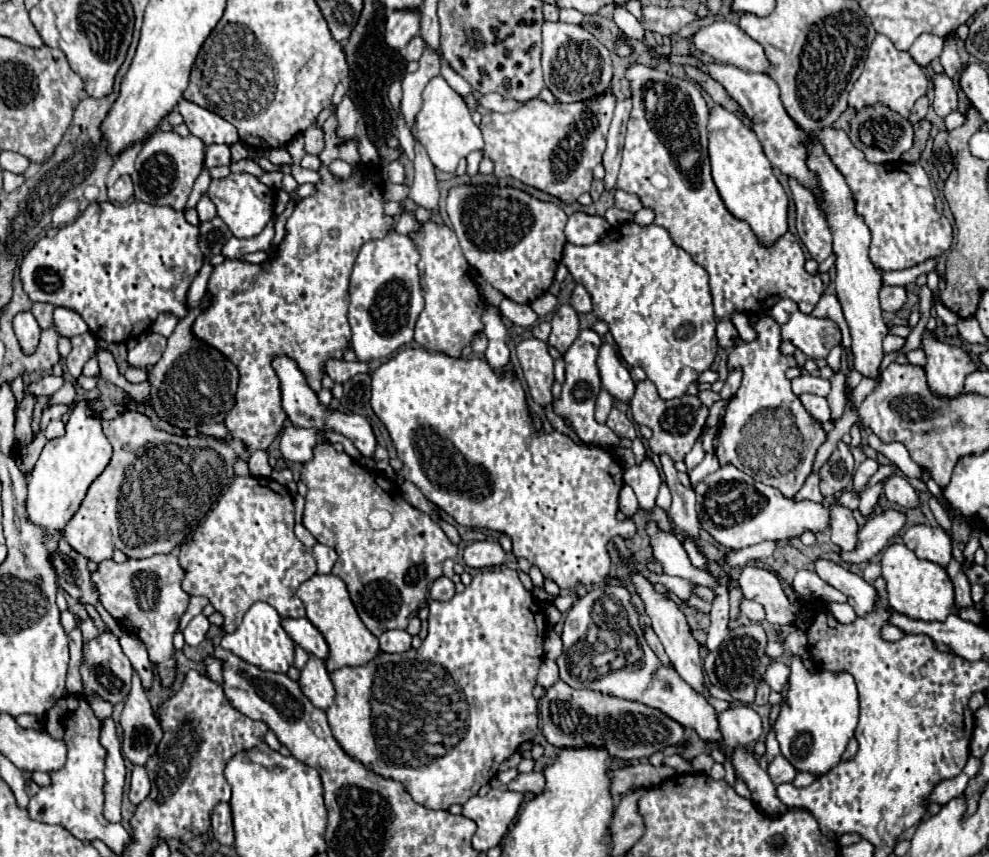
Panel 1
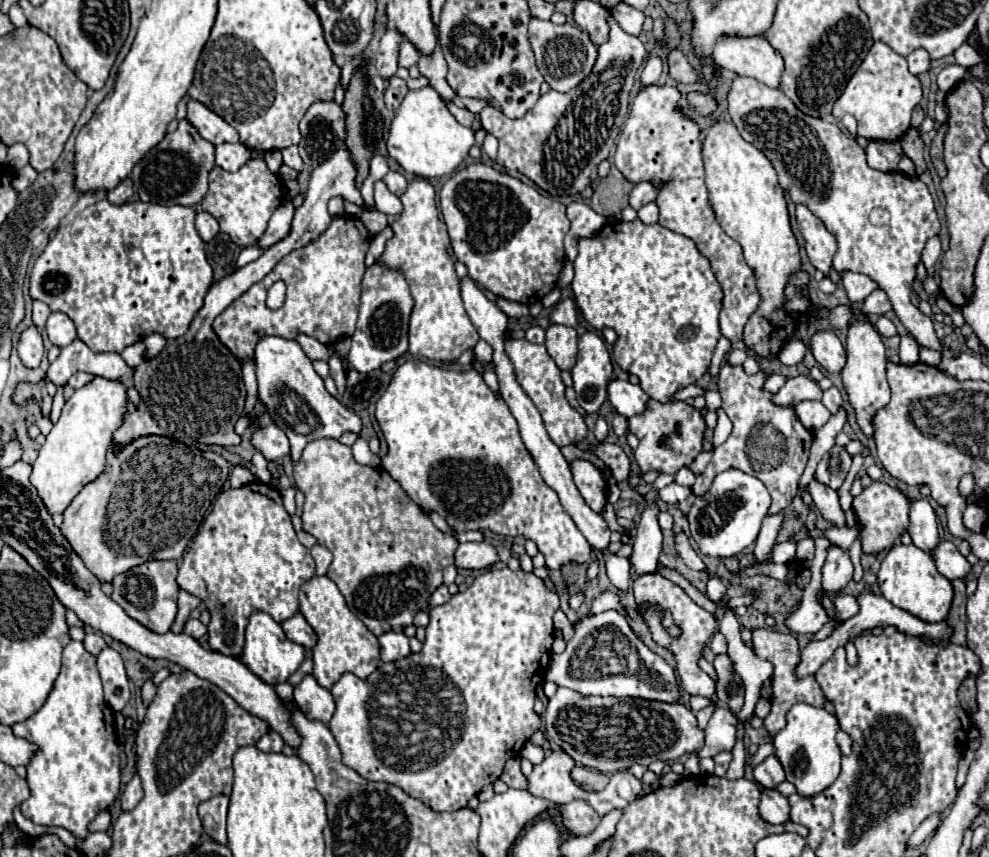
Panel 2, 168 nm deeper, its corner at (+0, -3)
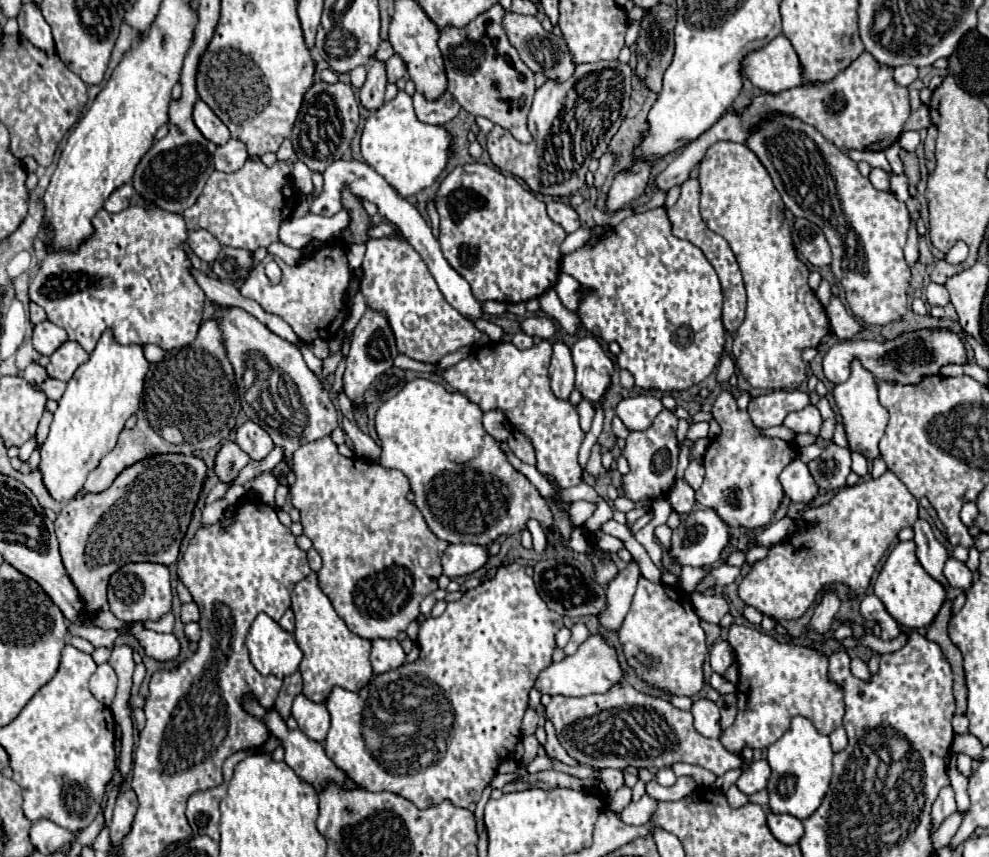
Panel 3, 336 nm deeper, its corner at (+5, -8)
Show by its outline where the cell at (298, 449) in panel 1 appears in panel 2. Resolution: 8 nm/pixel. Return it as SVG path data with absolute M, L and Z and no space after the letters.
M267 425L261 429L255 429L251 443L269 459L275 461L279 457L289 455L289 441L287 435L277 425Z

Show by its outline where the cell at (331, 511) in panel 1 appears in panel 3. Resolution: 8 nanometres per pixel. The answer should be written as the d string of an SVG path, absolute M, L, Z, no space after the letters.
M330 436L302 444L292 456L296 484L290 488L292 504L300 510L304 534L312 540L312 548L322 556L318 586L332 602L346 626L368 640L396 638L412 620L420 616L420 602L432 594L442 574L440 556L448 542L432 534L420 510L406 498L410 484L400 470L384 468L376 462L344 458L338 454Z

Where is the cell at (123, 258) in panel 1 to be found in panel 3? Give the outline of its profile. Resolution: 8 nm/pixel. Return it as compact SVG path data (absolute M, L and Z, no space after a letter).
M130 206L118 214L110 214L106 210L100 210L94 220L94 236L88 238L76 252L48 252L46 258L42 260L42 266L38 270L38 274L34 276L32 284L30 284L30 300L36 302L38 306L42 306L48 314L48 320L60 328L64 328L68 332L68 340L74 340L78 342L86 352L92 352L102 336L102 332L106 328L112 328L114 330L114 336L120 344L158 344L162 346L164 350L172 350L172 348L184 348L188 346L196 334L198 334L198 328L200 328L200 322L202 322L202 310L204 310L204 292L202 288L196 284L196 280L192 278L192 274L188 272L188 268L192 266L186 252L184 252L184 242L186 242L186 226L184 226L184 220L180 214L172 214L172 212L164 212L164 210L158 210L158 208L140 208L140 206Z

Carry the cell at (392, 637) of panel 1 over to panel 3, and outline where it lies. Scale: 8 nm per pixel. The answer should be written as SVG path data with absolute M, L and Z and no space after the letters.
M374 640L372 642L372 652L370 652L370 662L374 668L374 674L384 674L390 670L396 670L398 666L404 664L404 650L398 640Z

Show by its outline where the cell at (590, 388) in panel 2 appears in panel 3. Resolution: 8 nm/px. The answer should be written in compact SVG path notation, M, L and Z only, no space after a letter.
M592 336L580 338L572 346L572 360L576 368L576 390L590 402L598 402L610 384L614 364Z

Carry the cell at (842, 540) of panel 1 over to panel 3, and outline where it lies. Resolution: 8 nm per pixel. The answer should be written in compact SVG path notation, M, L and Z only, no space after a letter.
M802 460L790 462L790 466L786 466L782 470L778 480L784 488L784 494L794 502L810 504L818 494L818 486L816 486L814 478L810 476L808 466Z

